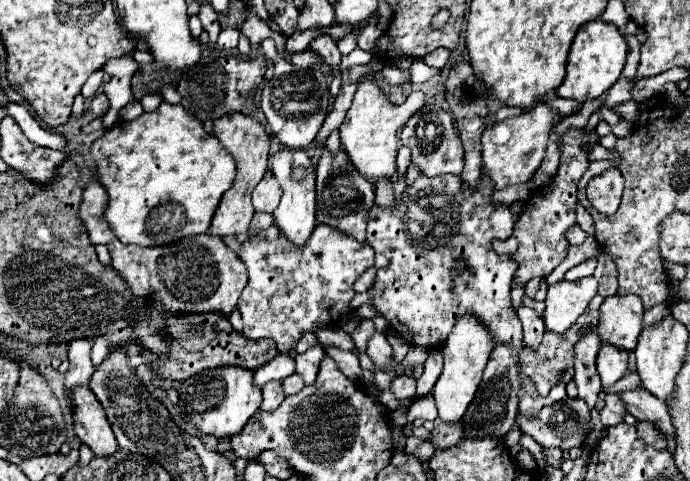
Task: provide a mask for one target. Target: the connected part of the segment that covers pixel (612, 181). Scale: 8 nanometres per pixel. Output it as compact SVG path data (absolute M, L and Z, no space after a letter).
M613 168L595 176L589 186L587 186L587 198L589 202L601 210L601 214L615 214L621 202L621 194L623 194L623 176L621 174L613 174Z

